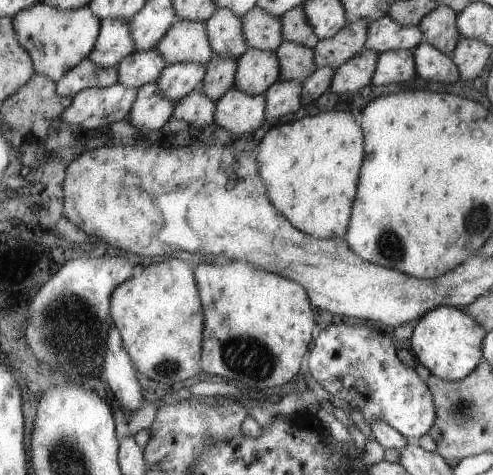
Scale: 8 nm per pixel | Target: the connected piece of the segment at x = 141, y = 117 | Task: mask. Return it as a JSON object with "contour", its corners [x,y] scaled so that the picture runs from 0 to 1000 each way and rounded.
{"contour":[[[318,173],[294,177],[280,187],[278,211],[272,211],[256,255],[284,274],[325,274],[353,242],[353,219],[329,202]]]}

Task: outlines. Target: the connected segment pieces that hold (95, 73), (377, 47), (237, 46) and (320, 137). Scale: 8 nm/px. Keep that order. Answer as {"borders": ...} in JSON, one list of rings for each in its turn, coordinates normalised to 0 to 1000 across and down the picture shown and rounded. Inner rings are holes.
{"borders":[[[[172,122],[138,147],[116,173],[118,202],[146,206],[158,194],[176,185],[219,185],[239,175],[239,147],[235,141],[207,143],[191,135],[181,122]]],[[[791,32],[746,48],[742,101],[767,114],[789,105],[838,105],[858,86],[854,59],[848,55],[815,55]]],[[[440,17],[414,51],[434,116],[467,114],[471,122],[483,124],[505,105],[497,67],[491,67],[489,38],[475,34],[462,17]]],[[[665,234],[649,240],[633,236],[596,257],[564,261],[540,278],[523,301],[521,318],[519,339],[531,341],[527,371],[540,379],[538,387],[548,387],[548,421],[556,421],[564,438],[572,438],[564,446],[570,446],[596,480],[653,505],[700,497],[738,337],[738,291],[730,265],[718,253],[718,240],[698,234]]]]}

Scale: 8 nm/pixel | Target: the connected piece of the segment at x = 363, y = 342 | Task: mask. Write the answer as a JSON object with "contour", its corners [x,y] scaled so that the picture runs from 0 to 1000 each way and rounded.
{"contour":[[[702,680],[669,682],[647,699],[637,716],[637,733],[623,756],[623,775],[633,794],[671,836],[682,836],[704,846],[710,863],[728,861],[740,888],[751,897],[755,884],[779,884],[803,909],[828,926],[844,928],[864,914],[884,884],[882,855],[872,819],[840,787],[836,773],[819,771],[803,754],[803,733],[787,703],[775,703],[761,691],[742,686],[702,684]]]}

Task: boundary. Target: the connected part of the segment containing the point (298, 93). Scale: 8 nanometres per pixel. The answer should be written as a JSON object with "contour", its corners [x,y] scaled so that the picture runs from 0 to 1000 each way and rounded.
{"contour":[[[560,171],[533,198],[540,213],[540,251],[572,248],[613,225],[613,177],[609,173]]]}

